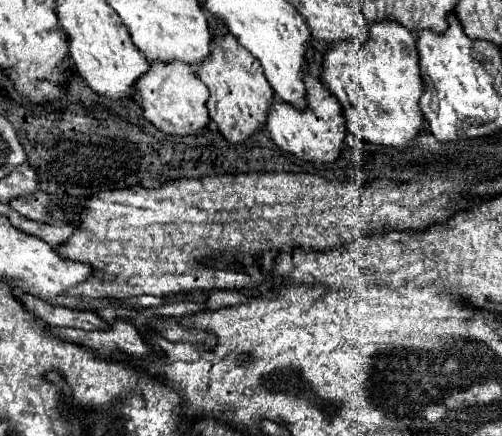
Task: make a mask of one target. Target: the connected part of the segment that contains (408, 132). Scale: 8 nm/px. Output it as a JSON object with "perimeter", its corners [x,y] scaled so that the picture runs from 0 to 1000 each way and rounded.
{"perimeter":[[[761,41],[737,55],[725,101],[709,92],[657,96],[645,124],[641,179],[673,225],[705,312],[793,344],[825,335],[829,307],[845,294],[845,271],[833,252],[833,225],[841,220],[833,119],[825,78],[813,64],[781,41]]]}

